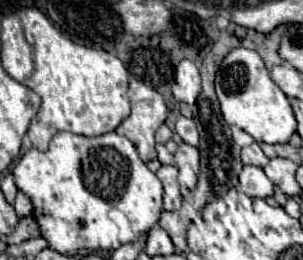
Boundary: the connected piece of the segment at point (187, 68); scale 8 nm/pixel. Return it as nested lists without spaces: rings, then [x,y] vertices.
[[[184,59],[176,69],[176,79],[172,85],[172,93],[176,101],[184,101],[190,107],[196,105],[196,97],[200,95],[200,71],[198,67]]]

